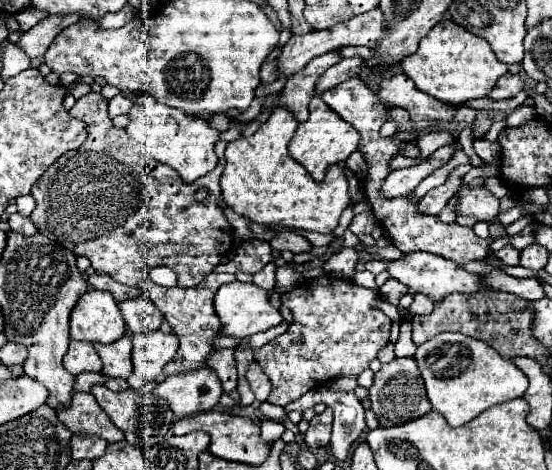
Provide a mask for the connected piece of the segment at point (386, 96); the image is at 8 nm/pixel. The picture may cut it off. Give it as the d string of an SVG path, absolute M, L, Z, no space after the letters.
M395 74L381 82L379 96L387 106L401 106L411 114L411 120L439 120L439 122L473 122L477 112L465 104L459 106L447 106L445 102L439 102L437 98L431 98L423 92L419 92L411 78L405 74Z

